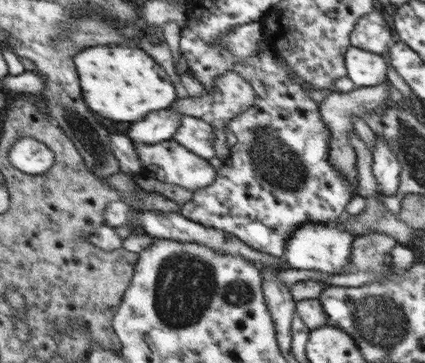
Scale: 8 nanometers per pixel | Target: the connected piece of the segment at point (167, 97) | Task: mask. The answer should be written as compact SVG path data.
M91 47L75 55L75 67L87 107L113 121L141 121L147 113L167 109L177 99L175 87L165 69L141 49Z

